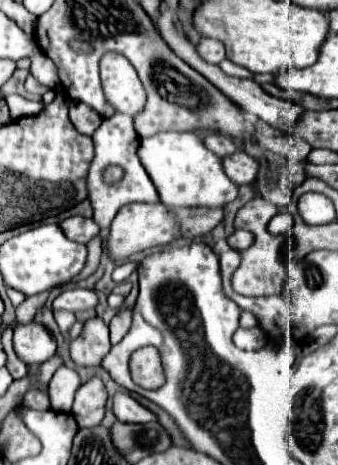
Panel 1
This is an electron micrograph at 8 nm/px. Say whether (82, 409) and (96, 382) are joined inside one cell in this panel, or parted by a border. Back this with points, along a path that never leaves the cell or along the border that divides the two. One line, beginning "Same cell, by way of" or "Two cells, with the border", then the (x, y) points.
Same cell, by way of (87, 398)

